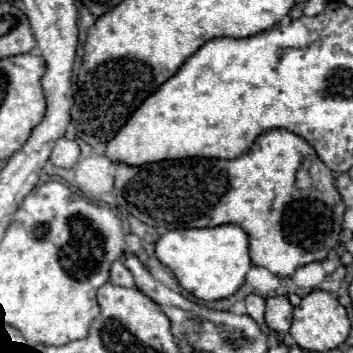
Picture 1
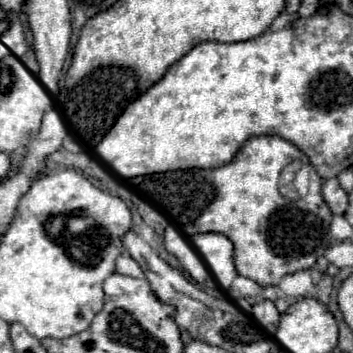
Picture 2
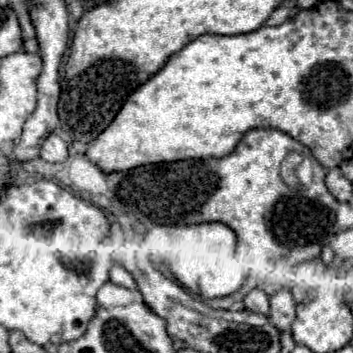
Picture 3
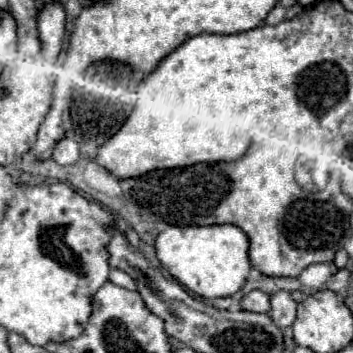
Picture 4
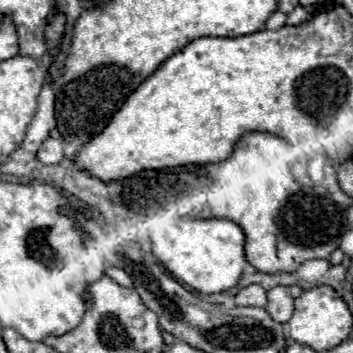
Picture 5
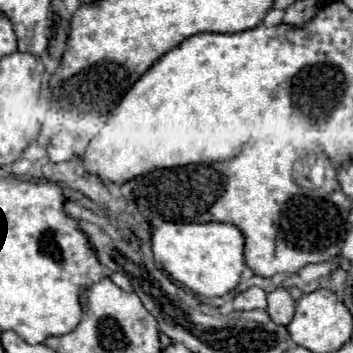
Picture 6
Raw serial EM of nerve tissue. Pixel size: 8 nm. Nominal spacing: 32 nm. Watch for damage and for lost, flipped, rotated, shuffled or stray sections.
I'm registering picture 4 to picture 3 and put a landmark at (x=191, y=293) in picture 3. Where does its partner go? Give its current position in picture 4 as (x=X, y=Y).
(x=192, y=294)

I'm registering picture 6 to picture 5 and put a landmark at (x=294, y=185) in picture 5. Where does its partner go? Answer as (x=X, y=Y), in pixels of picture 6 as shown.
(x=296, y=189)

